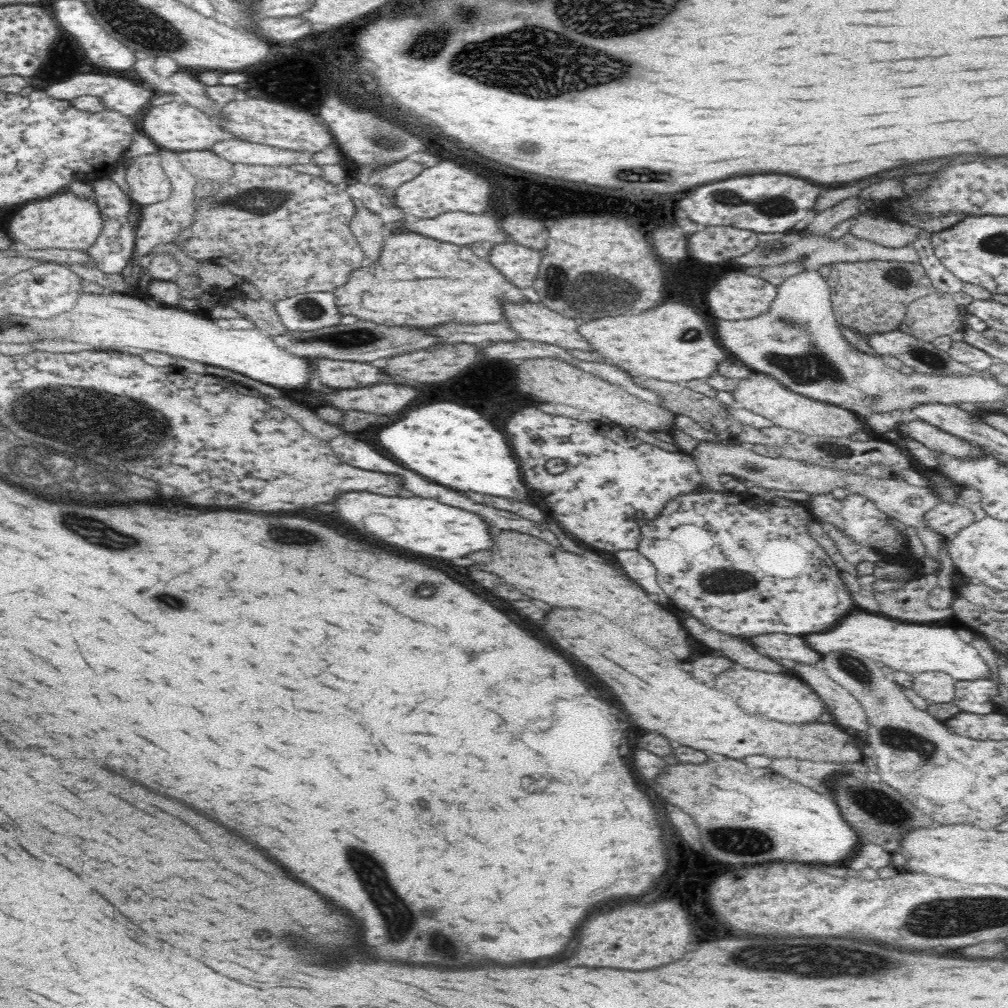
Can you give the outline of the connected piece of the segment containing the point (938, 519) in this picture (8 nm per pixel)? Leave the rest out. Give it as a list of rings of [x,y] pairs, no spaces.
[[[939,502],[926,511],[924,520],[934,532],[951,538],[974,522],[974,513],[958,503]]]

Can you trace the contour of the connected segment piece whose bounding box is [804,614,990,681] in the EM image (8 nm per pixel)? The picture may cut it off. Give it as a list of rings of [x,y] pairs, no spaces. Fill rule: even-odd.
[[[852,614],[844,618],[834,630],[824,634],[808,634],[804,636],[806,644],[820,652],[830,654],[838,650],[859,653],[874,660],[892,666],[890,662],[896,656],[896,670],[910,674],[924,671],[942,671],[948,673],[955,681],[988,680],[990,669],[979,656],[972,644],[960,640],[956,630],[946,626],[920,626],[920,624],[900,624],[886,620],[874,614]]]

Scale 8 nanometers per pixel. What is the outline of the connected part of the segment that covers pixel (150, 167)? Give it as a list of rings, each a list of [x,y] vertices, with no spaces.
[[[156,154],[134,158],[126,170],[126,184],[132,201],[143,209],[156,207],[170,196],[170,182],[162,172],[160,158]]]

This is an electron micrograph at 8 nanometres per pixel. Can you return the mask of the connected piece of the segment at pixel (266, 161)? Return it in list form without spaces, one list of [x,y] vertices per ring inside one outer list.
[[[220,140],[220,142],[216,142],[214,146],[212,146],[212,152],[214,154],[218,154],[221,158],[226,158],[226,161],[229,161],[230,163],[241,163],[241,164],[250,164],[250,165],[280,165],[283,167],[293,167],[294,165],[300,165],[300,164],[294,164],[295,158],[301,158],[301,156],[294,156],[294,154],[301,154],[302,152],[294,152],[292,150],[283,150],[278,148],[270,148],[270,146],[260,146],[260,144],[250,144],[250,142],[244,142],[244,140]]]

